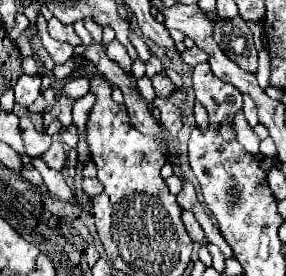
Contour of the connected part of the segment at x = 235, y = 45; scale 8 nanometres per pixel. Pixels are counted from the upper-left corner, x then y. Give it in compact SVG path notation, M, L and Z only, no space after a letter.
M235 16L235 20L219 20L213 36L239 68L253 74L257 72L257 48L253 44L253 34L241 16Z

